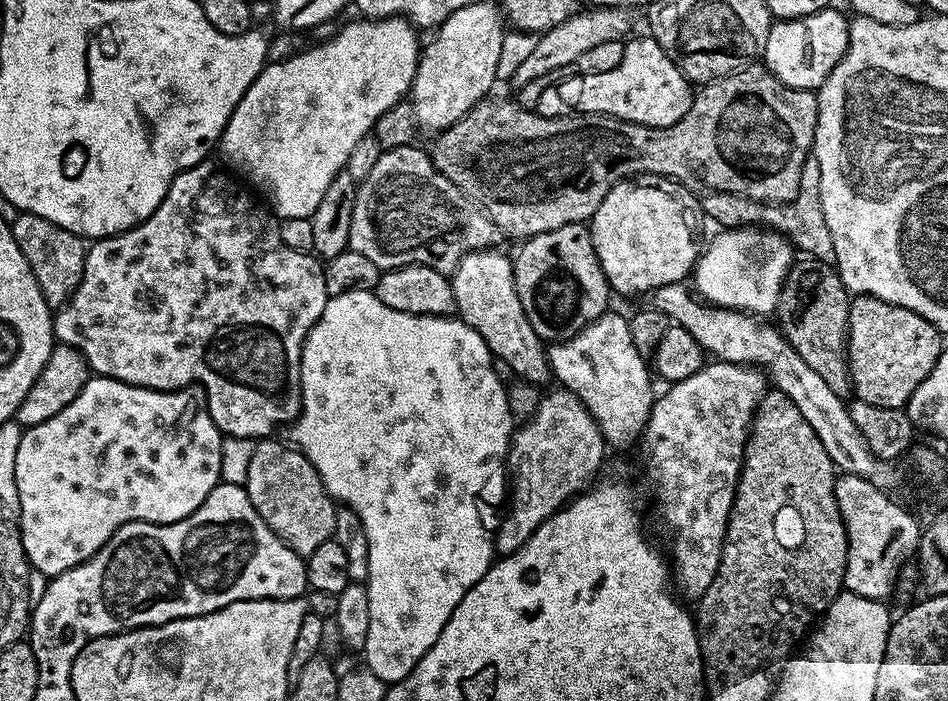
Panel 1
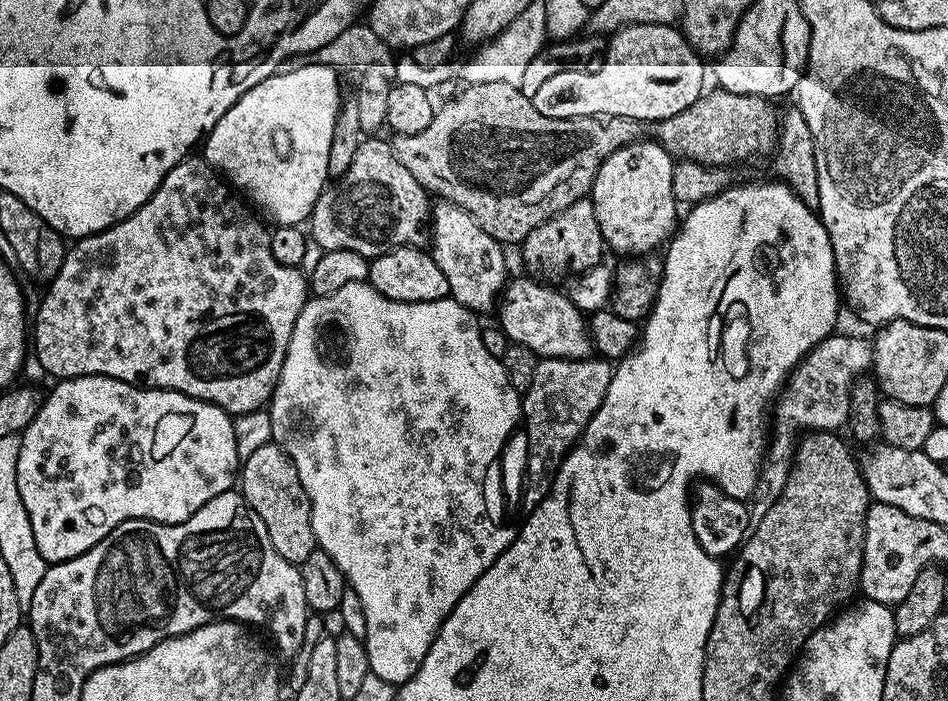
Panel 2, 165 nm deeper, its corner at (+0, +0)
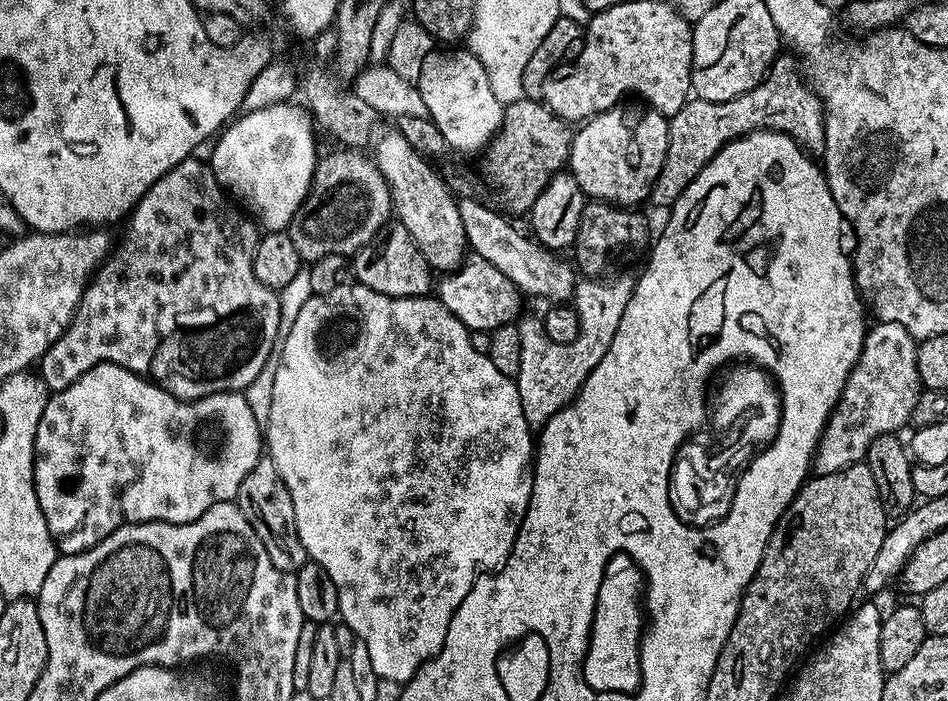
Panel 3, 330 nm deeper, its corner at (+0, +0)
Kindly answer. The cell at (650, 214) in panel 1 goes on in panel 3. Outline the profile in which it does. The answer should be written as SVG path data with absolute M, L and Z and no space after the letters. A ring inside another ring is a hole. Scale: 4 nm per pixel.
M651 106L645 107L645 112L640 108L624 107L607 108L606 111L583 121L575 129L567 167L578 182L578 186L582 186L585 197L604 200L608 204L640 206L643 200L645 203L651 197L652 187L658 178L658 170L662 170L662 162L666 158L669 117L662 115Z

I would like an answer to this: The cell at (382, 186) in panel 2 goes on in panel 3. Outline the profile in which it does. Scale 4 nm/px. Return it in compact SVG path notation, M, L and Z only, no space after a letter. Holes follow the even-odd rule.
M360 150L336 151L340 152L317 159L310 190L286 229L304 262L326 258L326 254L351 257L380 235L394 212L392 192L375 159Z

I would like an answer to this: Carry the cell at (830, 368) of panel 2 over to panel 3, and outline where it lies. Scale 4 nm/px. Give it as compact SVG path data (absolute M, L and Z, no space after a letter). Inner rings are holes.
M880 320L876 325L869 327L864 334L864 345L860 350L860 356L848 375L846 386L842 390L839 402L828 420L828 425L820 435L820 441L816 447L816 454L812 458L811 471L817 476L834 474L838 470L848 468L852 464L861 463L867 457L872 441L889 434L899 433L900 427L906 425L912 419L912 411L919 400L922 391L920 375L918 374L918 360L916 350L918 341L915 336L909 334L906 326L898 326L898 322L886 322Z

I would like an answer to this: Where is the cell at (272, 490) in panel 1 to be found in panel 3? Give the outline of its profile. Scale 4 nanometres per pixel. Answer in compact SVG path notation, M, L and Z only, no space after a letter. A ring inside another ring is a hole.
M261 458L254 470L242 478L242 486L234 502L242 514L246 514L246 522L254 526L254 534L262 538L262 546L266 546L266 554L270 554L270 562L274 562L278 570L294 574L303 564L309 563L306 546L302 546L302 538L298 538L290 490L286 490L286 482L282 482L282 474L278 474L278 466L274 466L271 458Z

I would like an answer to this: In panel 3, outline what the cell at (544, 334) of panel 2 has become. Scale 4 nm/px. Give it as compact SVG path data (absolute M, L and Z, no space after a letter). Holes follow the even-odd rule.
M475 254L465 255L464 263L441 280L444 281L441 284L439 281L438 284L440 303L446 306L446 310L450 310L450 314L454 314L454 318L458 318L458 322L465 324L469 332L482 330L490 333L498 326L513 323L521 315L521 291L510 278L506 278L498 267L492 266L485 258Z

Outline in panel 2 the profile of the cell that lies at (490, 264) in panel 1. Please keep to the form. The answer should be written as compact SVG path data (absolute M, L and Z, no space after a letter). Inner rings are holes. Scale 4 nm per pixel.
M440 202L430 212L430 251L438 270L446 274L448 294L451 299L468 308L473 314L488 312L497 307L502 293L510 279L505 249L466 210L453 208L447 202Z

